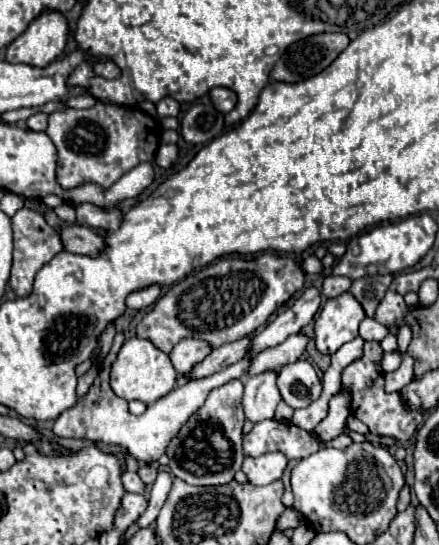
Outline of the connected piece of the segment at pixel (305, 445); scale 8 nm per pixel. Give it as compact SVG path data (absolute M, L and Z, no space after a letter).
M264 420L254 424L252 432L244 436L244 454L262 456L266 452L282 452L286 458L306 458L320 450L320 440L312 438L308 432L294 428L288 422Z

